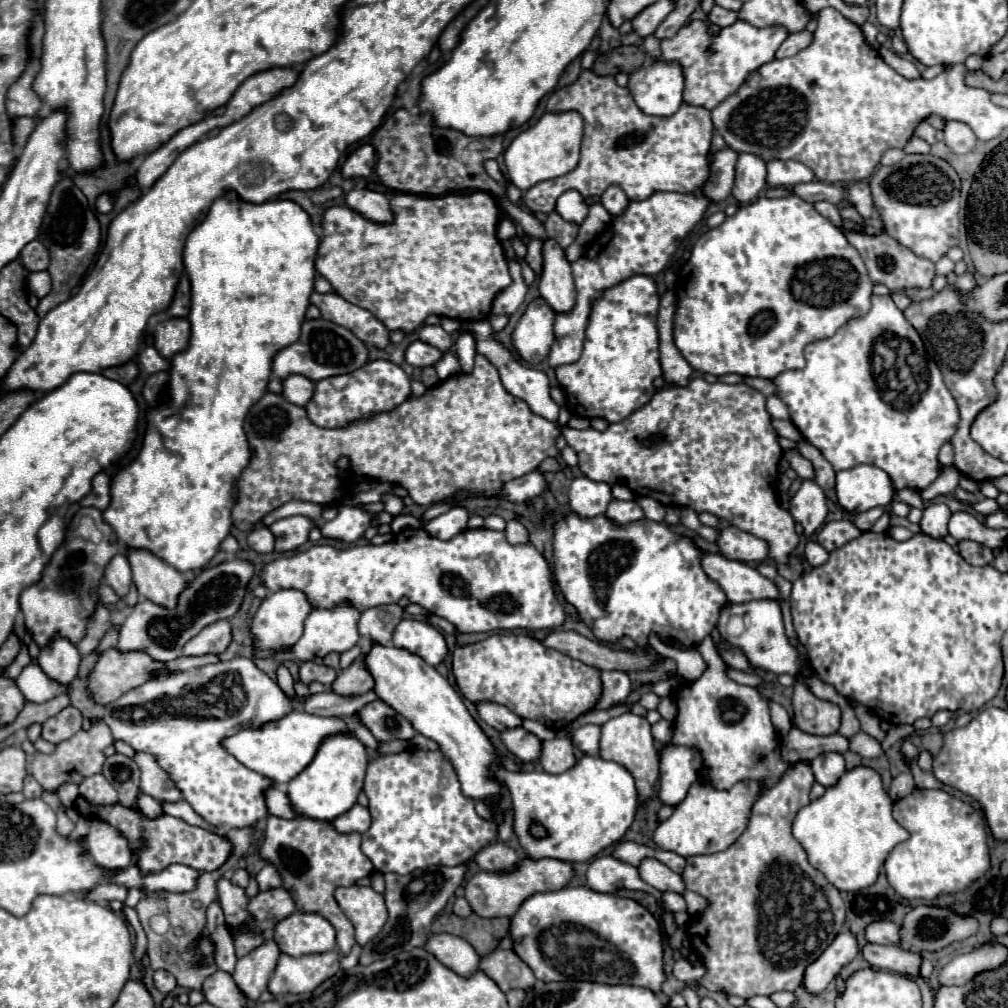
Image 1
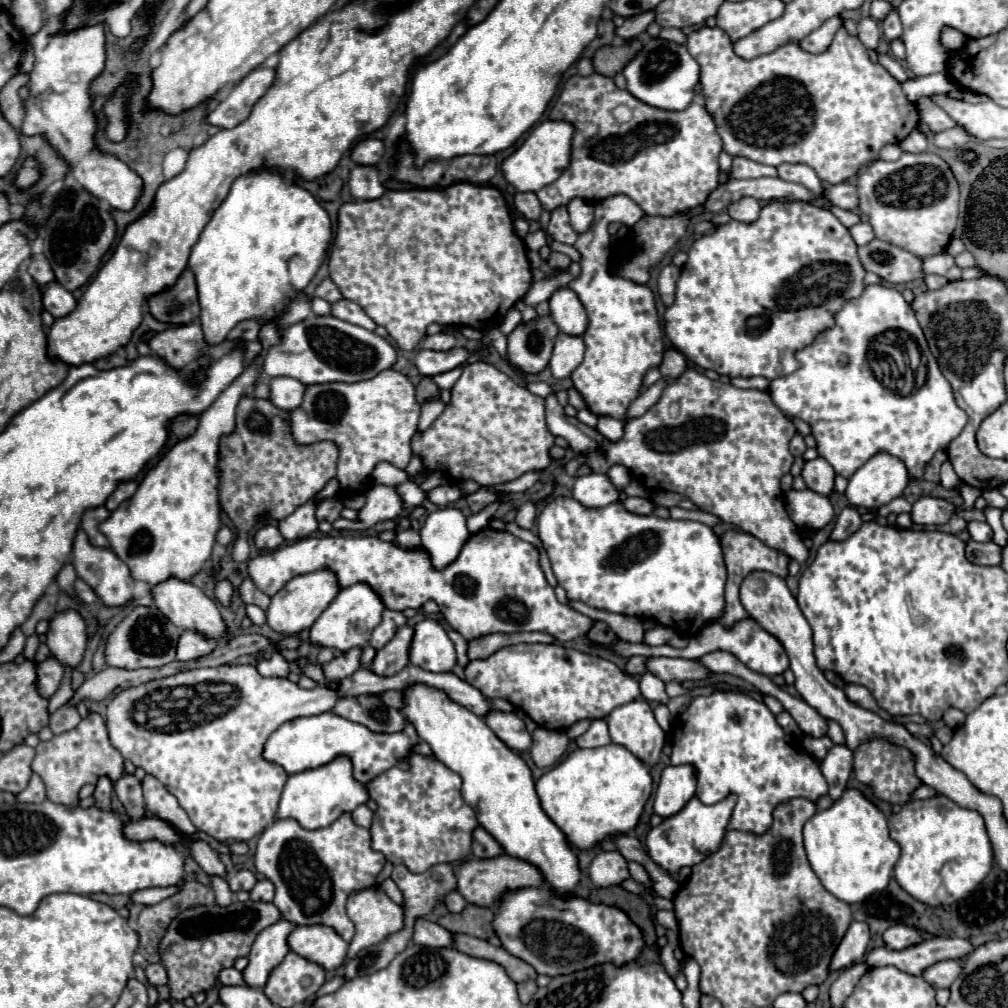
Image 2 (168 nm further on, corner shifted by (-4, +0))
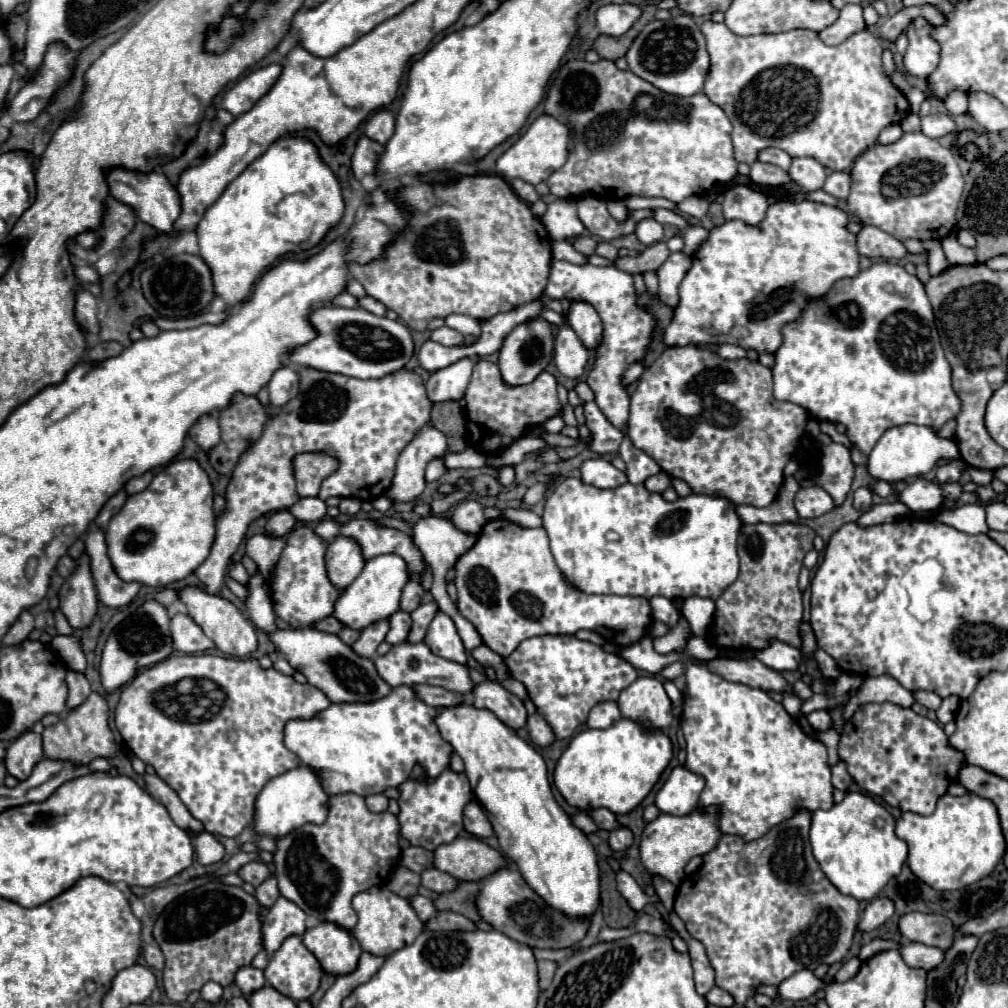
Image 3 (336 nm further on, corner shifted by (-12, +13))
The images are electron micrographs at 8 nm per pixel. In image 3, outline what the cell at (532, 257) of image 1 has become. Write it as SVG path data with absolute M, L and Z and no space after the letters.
M588 235L576 237L572 245L574 245L574 249L576 249L578 253L582 253L582 255L592 255L594 249L596 249L596 241L594 241L592 237L588 237Z

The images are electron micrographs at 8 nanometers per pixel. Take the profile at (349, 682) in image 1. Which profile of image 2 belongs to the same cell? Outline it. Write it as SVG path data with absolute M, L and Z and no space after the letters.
M404 626L396 632L396 636L382 648L378 650L374 662L370 664L372 672L380 674L380 676L394 676L396 672L400 672L404 666L410 664L408 660L408 648L414 636L414 628L412 626Z

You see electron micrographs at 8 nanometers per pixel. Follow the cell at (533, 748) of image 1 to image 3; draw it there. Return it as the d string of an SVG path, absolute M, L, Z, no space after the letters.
M484 681L476 685L472 691L472 703L476 707L492 711L502 723L506 723L512 729L526 727L528 713L526 713L524 703L516 695L500 687L498 683Z

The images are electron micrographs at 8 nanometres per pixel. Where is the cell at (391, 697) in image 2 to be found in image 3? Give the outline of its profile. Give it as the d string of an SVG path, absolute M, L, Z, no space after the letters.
M414 685L412 687L416 697L424 701L430 707L452 707L456 703L462 703L464 697L452 691L446 691L442 687L432 687L432 685Z

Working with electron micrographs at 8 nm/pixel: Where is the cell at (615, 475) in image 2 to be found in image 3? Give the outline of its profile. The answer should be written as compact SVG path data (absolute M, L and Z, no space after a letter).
M594 401L584 403L584 417L586 417L586 427L590 429L590 437L592 437L590 439L590 451L600 453L600 455L618 453L624 433L620 429L616 429L604 417L604 413L598 409L598 405Z

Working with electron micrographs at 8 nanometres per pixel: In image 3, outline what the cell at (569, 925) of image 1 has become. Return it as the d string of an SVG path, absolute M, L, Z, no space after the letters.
M504 867L488 875L482 881L480 899L476 901L478 911L486 923L510 939L528 945L532 949L566 949L576 947L590 929L590 917L568 917L562 911L550 907L536 895L518 869Z

